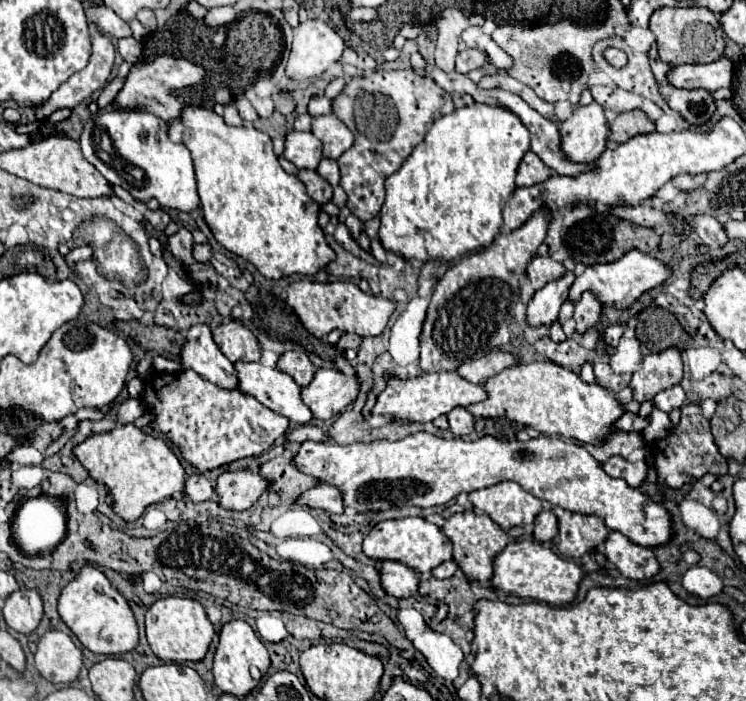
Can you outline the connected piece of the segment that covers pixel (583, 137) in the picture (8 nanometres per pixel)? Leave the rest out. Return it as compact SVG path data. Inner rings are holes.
M595 101L585 107L577 107L567 121L559 123L559 133L561 149L571 161L591 163L599 159L607 149L605 145L609 137L603 107Z

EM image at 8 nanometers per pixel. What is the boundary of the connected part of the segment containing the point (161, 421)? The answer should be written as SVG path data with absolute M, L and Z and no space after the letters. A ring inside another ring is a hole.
M187 369L181 375L155 371L145 381L159 399L153 405L157 415L153 429L163 431L183 453L183 457L199 471L209 471L231 461L261 455L289 429L289 419L263 407L255 397L219 389L215 383L199 377L195 371Z

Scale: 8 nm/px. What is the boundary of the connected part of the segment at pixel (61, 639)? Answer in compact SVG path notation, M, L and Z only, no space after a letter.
M51 629L37 643L35 667L55 685L71 683L83 667L83 655L67 633Z

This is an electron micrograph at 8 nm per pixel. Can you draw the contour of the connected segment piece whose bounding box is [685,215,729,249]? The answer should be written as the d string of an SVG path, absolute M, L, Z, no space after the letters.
M695 215L695 217L689 217L685 221L691 225L693 231L697 231L703 245L707 245L711 249L719 249L729 241L721 223L711 215Z

